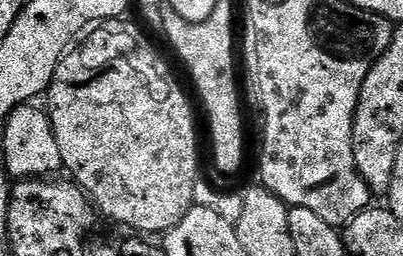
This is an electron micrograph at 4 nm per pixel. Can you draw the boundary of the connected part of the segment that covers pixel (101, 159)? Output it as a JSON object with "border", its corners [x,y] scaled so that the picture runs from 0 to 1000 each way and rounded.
{"border":[[[266,74],[241,105],[226,109],[211,133],[213,164],[186,172],[181,188],[156,223],[154,242],[139,262],[134,305],[119,352],[124,410],[119,438],[129,512],[139,527],[139,563],[149,574],[149,621],[154,625],[161,672],[179,695],[186,723],[223,773],[236,820],[303,879],[315,879],[323,902],[342,918],[382,918],[395,910],[409,918],[432,895],[467,840],[471,816],[484,813],[479,746],[496,699],[491,676],[491,504],[481,492],[481,441],[471,430],[471,395],[462,363],[432,320],[417,258],[402,242],[402,223],[362,164],[362,145],[315,74]]]}

